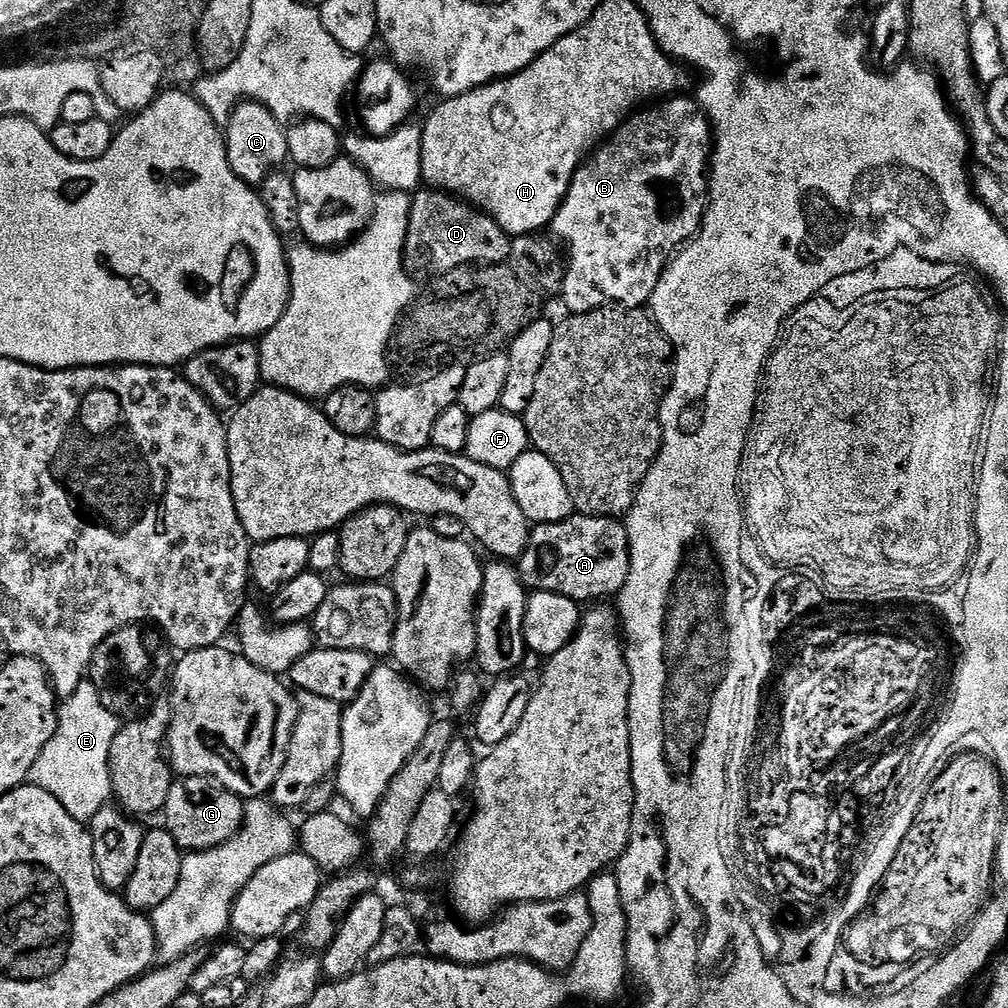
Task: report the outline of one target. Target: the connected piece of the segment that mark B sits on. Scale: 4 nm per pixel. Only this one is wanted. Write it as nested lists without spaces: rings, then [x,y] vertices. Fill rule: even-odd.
[[[680,98],[661,103],[664,104],[661,108],[648,106],[633,111],[576,169],[566,198],[550,225],[551,235],[561,245],[568,244],[562,297],[569,313],[605,306],[647,305],[665,268],[699,232],[710,195],[708,181],[714,133],[708,117],[693,101],[692,105],[688,100],[676,99]]]

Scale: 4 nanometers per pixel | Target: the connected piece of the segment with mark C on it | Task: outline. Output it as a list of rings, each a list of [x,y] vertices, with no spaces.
[[[245,100],[237,104],[226,125],[226,143],[230,170],[242,182],[260,186],[268,175],[288,160],[288,133],[285,125],[270,109],[257,100]]]

